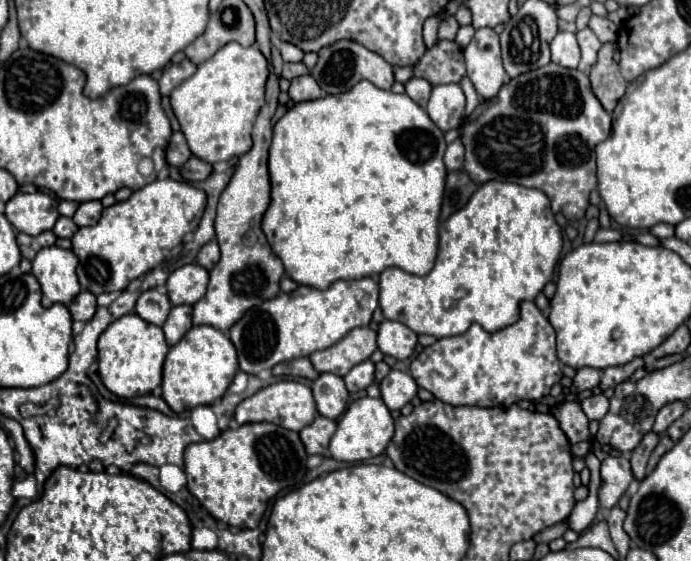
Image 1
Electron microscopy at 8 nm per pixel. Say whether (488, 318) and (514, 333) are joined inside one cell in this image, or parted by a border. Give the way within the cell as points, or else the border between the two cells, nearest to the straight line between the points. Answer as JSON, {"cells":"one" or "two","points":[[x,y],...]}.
{"cells":"two","points":[[465,333],[471,327],[471,324],[474,323],[480,324],[487,332],[497,332],[497,330],[513,324],[513,322],[518,320],[520,305]]}

